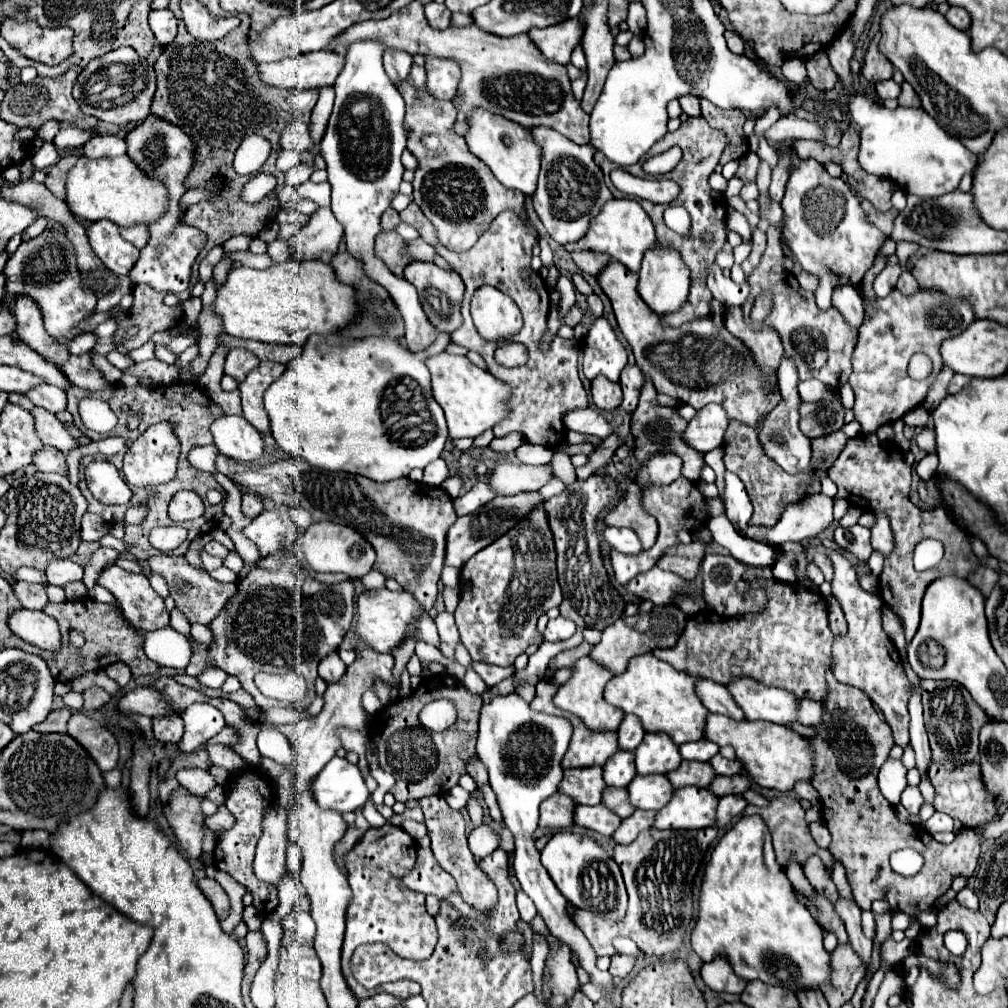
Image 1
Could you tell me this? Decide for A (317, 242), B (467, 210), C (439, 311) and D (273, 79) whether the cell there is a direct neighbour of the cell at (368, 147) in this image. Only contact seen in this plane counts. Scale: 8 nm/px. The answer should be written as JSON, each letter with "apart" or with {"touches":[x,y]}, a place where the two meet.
{"A":{"touches":[337,219]},"B":{"touches":[404,117]},"C":{"touches":[420,303]},"D":{"touches":[340,71]}}

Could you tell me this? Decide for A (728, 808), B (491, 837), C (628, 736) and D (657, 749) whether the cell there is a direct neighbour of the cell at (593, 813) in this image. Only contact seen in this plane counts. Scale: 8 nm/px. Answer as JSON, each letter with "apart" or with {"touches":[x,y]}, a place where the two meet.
{"A":"apart","B":"apart","C":"apart","D":"apart"}

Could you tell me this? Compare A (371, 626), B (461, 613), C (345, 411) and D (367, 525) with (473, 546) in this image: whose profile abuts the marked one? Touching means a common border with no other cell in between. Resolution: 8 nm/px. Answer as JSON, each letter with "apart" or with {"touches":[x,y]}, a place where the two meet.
{"A":"apart","B":{"touches":[501,535]},"C":"apart","D":{"touches":[447,532]}}

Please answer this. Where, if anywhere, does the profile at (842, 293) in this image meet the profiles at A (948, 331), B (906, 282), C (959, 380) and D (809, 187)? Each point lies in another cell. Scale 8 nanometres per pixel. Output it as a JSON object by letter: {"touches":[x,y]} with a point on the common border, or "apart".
{"A":{"touches":[862,321]},"B":"apart","C":"apart","D":{"touches":[841,286]}}

